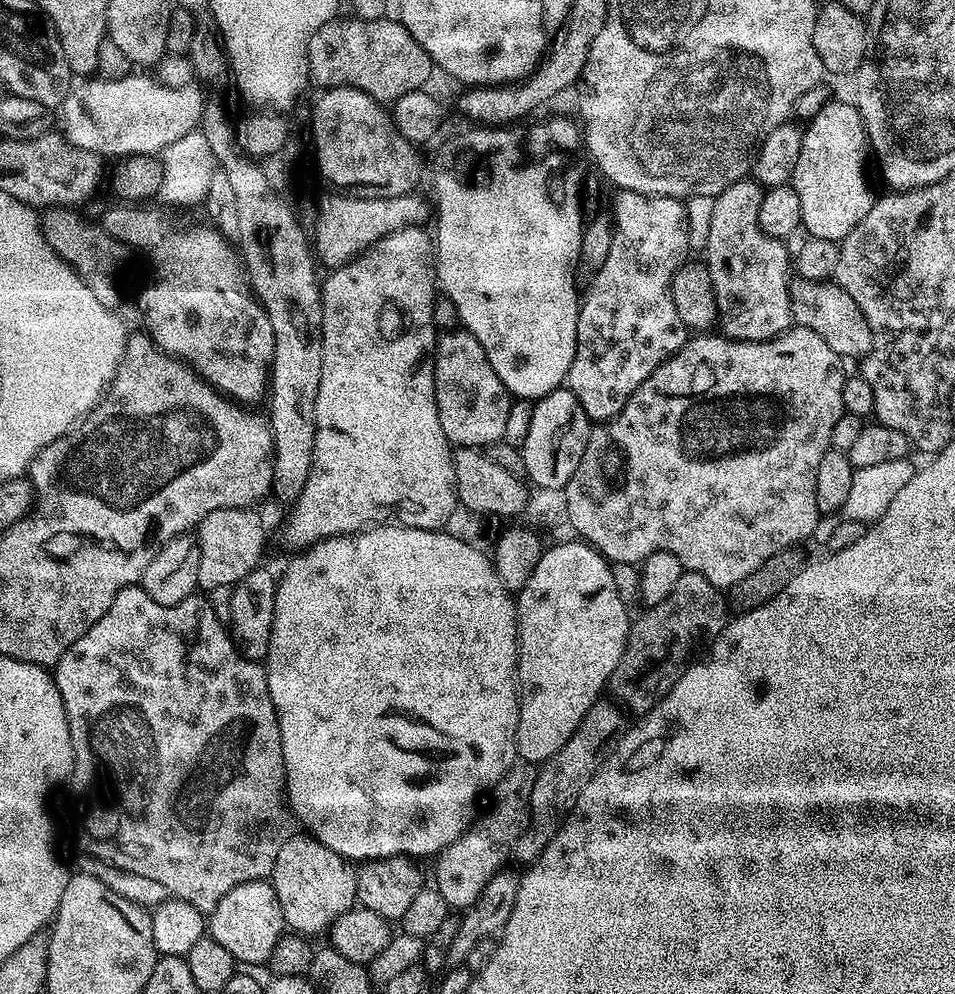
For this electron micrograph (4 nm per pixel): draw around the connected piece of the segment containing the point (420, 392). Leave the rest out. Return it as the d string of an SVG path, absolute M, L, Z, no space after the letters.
M420 226L411 228L403 228L394 234L390 234L386 238L373 244L371 249L354 260L349 260L347 264L341 268L329 271L328 281L325 279L322 284L320 297L324 303L322 310L322 382L318 382L318 398L316 399L316 433L314 434L314 450L312 451L312 465L310 466L310 474L306 478L306 486L302 486L302 494L298 494L296 500L291 501L288 517L284 520L284 525L280 528L280 540L288 548L296 548L292 550L303 550L317 544L319 540L328 540L331 536L346 536L353 532L361 531L369 526L379 526L381 524L399 524L401 528L431 528L440 530L445 527L444 524L452 516L452 511L457 511L458 501L456 498L456 479L454 478L454 462L452 461L453 445L449 444L446 434L442 434L442 422L438 422L438 406L436 405L436 391L434 390L434 349L438 339L438 329L432 321L434 318L434 310L432 305L438 299L438 281L434 271L434 240L431 235L424 233L425 229Z

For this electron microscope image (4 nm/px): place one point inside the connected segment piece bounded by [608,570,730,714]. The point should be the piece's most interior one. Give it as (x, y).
(661, 641)

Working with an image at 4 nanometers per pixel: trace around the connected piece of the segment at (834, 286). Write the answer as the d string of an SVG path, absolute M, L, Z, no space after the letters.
M793 279L788 286L788 297L792 303L792 318L799 327L814 330L834 354L842 358L862 358L872 349L872 327L862 314L858 302L835 282L823 280Z

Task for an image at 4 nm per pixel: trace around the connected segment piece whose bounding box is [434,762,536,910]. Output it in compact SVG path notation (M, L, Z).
M527 762L517 763L509 772L505 772L504 777L491 789L492 805L488 813L484 817L481 815L454 843L446 846L435 857L434 887L438 894L442 894L442 898L446 898L449 909L467 910L478 894L486 890L486 882L490 882L490 878L494 878L494 874L507 865L504 863L509 863L509 849L530 828L528 799L535 777L533 765Z

